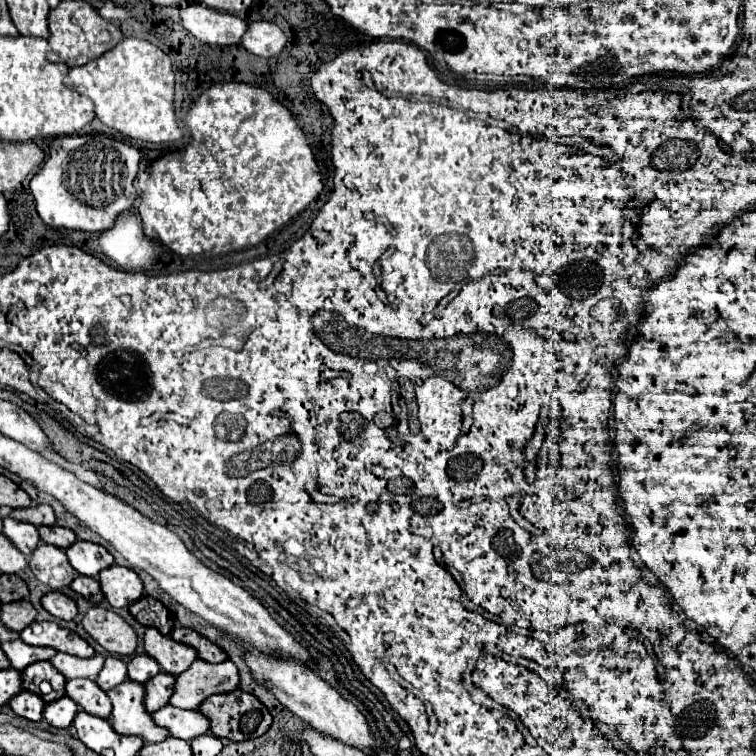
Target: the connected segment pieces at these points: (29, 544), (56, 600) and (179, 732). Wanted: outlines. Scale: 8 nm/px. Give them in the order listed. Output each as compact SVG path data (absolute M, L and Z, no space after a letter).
M4 518L4 534L12 540L12 544L24 556L30 556L36 550L36 546L40 544L40 534L38 534L38 528L34 524Z
M48 592L48 594L42 598L42 606L44 606L52 616L56 616L56 618L60 618L60 620L72 620L72 618L76 618L76 614L78 614L76 602L74 602L70 596L62 594L62 592Z
M172 704L154 712L152 718L158 726L166 728L172 736L182 740L192 740L196 736L208 734L210 730L210 718L206 718L200 710L184 710Z

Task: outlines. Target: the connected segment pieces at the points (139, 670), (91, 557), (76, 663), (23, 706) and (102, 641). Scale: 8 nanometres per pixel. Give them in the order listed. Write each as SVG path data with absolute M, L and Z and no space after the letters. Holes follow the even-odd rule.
M138 654L130 660L128 664L128 678L146 684L150 678L154 678L160 672L160 666L154 658L150 658L148 654Z
M76 540L70 548L66 548L66 556L72 568L82 576L98 576L100 570L114 564L114 556L100 544Z
M56 654L50 662L56 670L60 670L60 674L66 676L66 680L72 678L94 678L98 680L98 674L104 666L106 656L96 654L92 658L78 658L78 656L70 656L70 654Z
M22 690L18 696L14 696L10 700L10 706L12 706L12 710L18 716L24 716L28 720L38 722L38 720L42 720L42 714L44 714L44 706L46 704L44 704L44 700L38 694L34 694L30 690Z
M92 606L82 618L82 626L102 648L106 648L112 654L128 656L136 652L138 636L134 628L112 610ZM98 616L102 616L104 620L98 622Z

